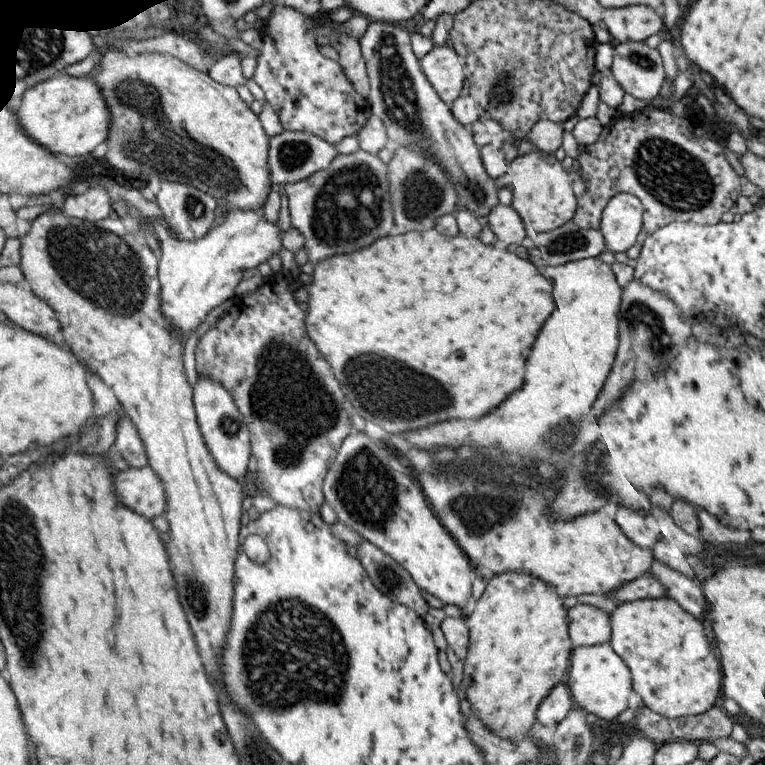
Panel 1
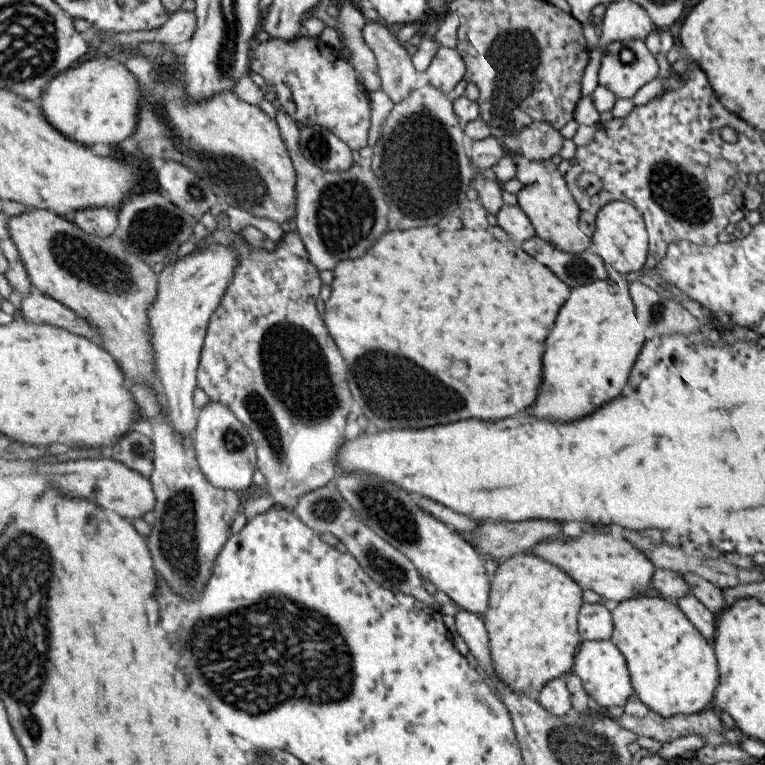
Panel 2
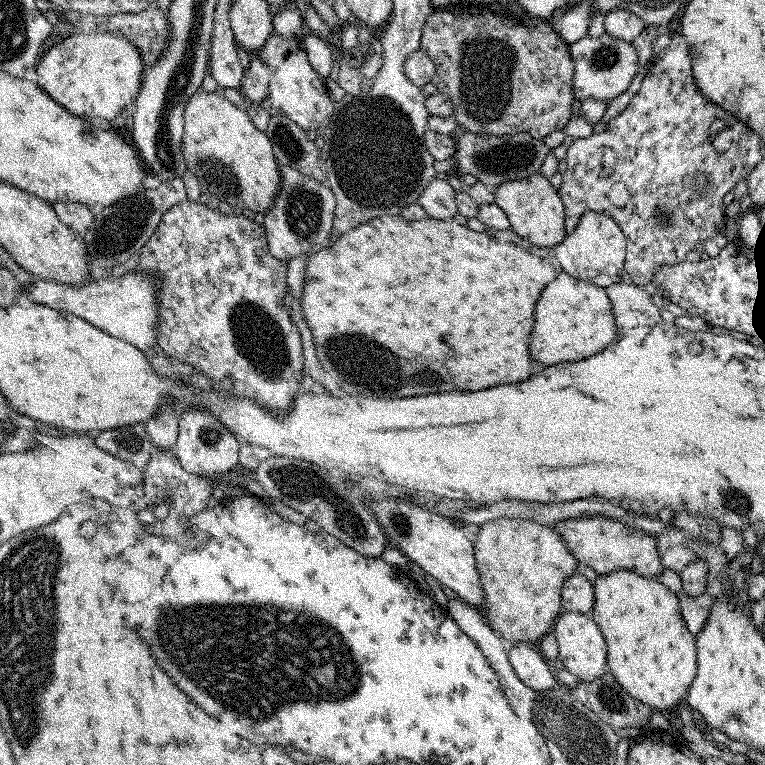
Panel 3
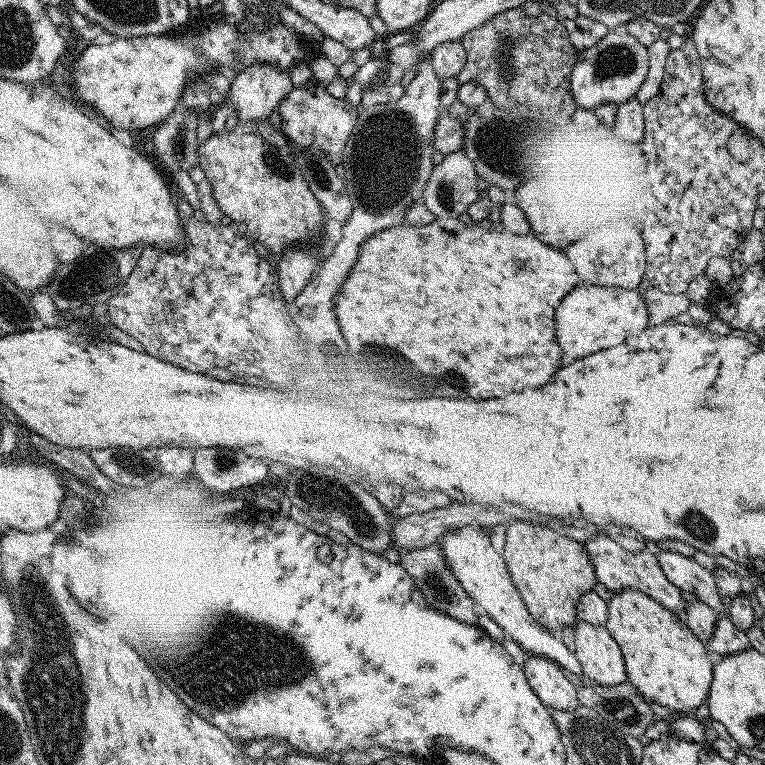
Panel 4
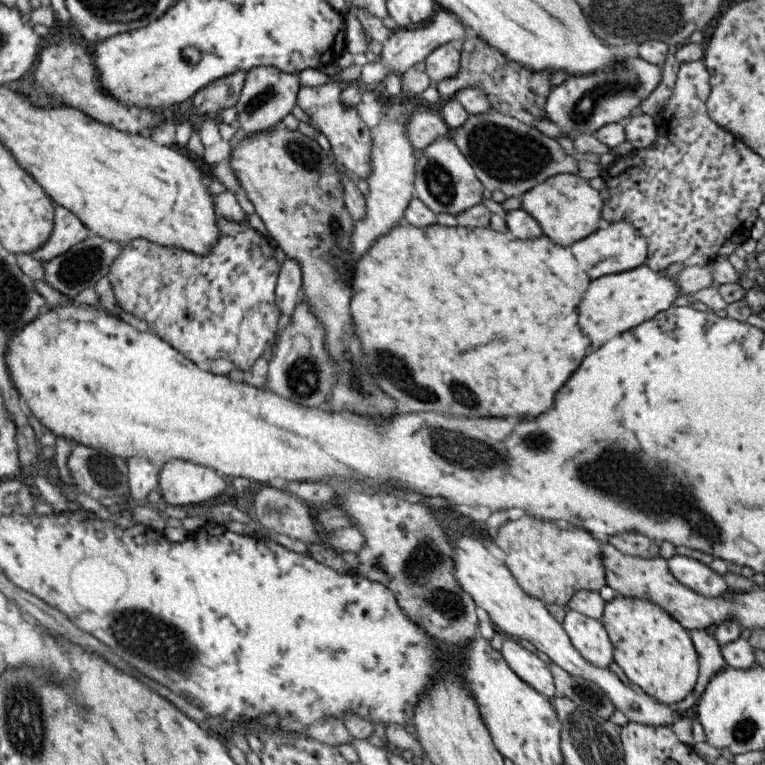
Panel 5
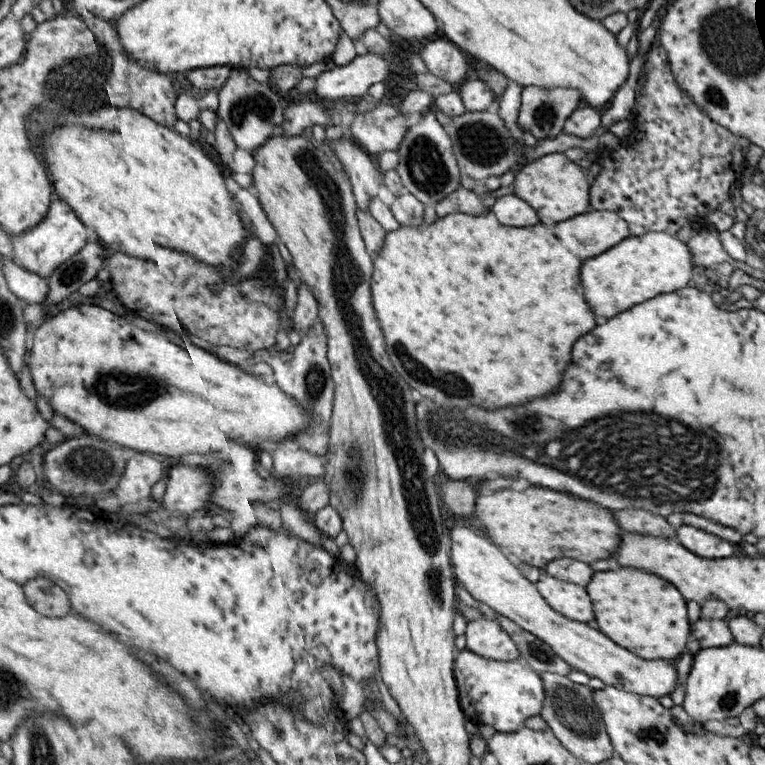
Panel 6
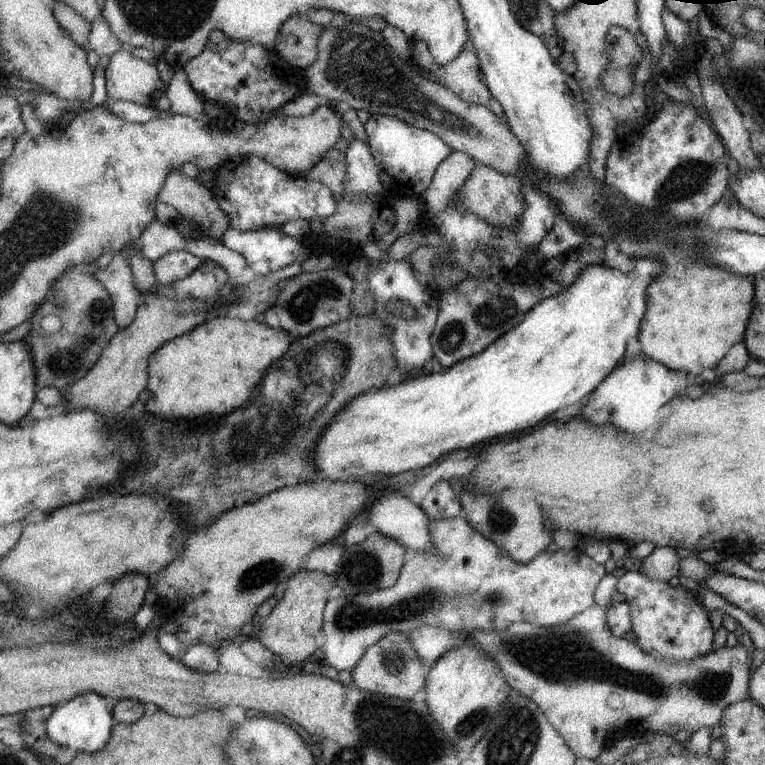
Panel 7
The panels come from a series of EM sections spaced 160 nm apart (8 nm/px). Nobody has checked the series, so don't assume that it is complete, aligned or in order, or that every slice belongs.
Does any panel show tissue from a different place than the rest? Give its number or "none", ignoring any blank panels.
7

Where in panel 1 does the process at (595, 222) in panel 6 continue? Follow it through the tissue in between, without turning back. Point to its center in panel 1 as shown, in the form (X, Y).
(620, 220)

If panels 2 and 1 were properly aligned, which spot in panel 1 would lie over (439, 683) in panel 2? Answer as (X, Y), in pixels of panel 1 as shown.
(431, 697)

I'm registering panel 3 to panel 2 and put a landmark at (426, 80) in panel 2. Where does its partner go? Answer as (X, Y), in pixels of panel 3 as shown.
(393, 73)

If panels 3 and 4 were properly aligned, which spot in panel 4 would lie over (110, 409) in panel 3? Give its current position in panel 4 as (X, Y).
(113, 427)

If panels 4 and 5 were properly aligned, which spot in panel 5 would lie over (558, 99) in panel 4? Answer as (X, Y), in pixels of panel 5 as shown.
(556, 114)

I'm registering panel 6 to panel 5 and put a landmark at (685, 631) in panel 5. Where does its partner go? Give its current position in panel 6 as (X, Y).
(682, 598)

